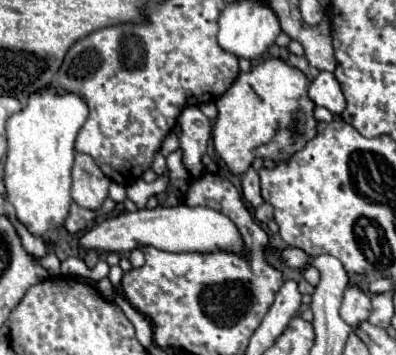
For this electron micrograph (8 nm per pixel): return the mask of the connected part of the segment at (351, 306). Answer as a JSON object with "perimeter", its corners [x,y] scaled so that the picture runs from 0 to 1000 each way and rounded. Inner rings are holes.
{"perimeter":[[[879,806],[869,823],[869,851],[859,868],[859,890],[869,907],[879,907],[889,924],[904,924],[909,907],[929,901],[939,873],[934,834],[909,823],[904,806]]]}

